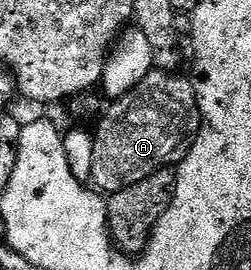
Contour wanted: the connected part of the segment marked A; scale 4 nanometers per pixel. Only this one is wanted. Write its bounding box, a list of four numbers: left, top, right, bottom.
[90,70,201,194]

